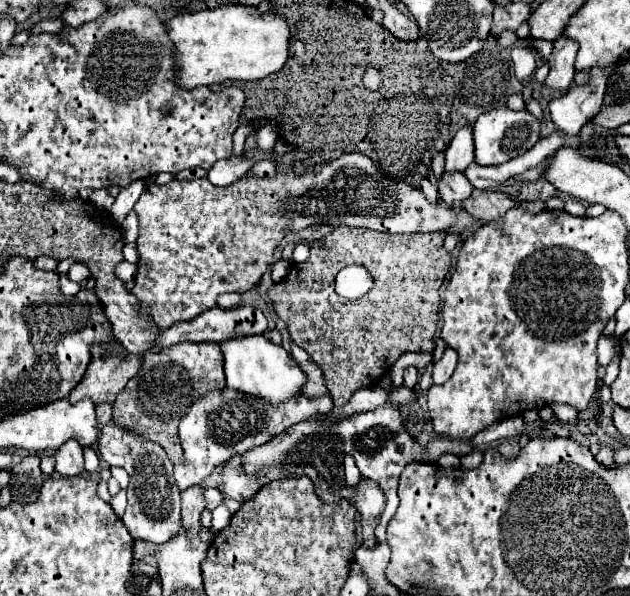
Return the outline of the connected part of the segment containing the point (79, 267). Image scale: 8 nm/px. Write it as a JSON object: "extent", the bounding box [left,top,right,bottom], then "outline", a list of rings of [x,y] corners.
{"extent":[68,263,90,283],"outline":[[[74,263],[74,265],[70,267],[68,275],[70,275],[72,281],[78,281],[78,283],[80,283],[80,281],[84,281],[84,279],[90,277],[90,271],[88,271],[86,265],[82,265],[82,263]]]}

